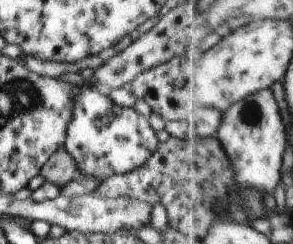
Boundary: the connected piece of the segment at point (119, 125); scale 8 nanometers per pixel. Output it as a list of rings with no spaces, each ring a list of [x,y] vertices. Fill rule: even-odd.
[[[91,84],[78,85],[76,91],[72,120],[68,123],[63,147],[74,157],[79,173],[105,181],[109,176],[139,169],[152,157],[163,136],[154,132],[149,119],[139,115],[134,108],[115,105],[109,96]]]

